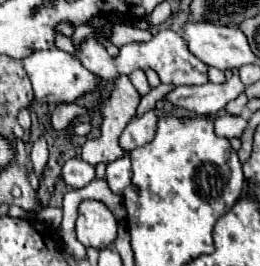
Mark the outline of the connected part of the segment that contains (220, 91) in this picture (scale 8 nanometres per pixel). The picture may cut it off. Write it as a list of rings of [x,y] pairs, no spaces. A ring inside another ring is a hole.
[[[238,74],[228,78],[224,84],[200,84],[200,86],[178,86],[166,96],[174,106],[180,106],[196,116],[216,116],[226,104],[244,92],[244,82]]]

